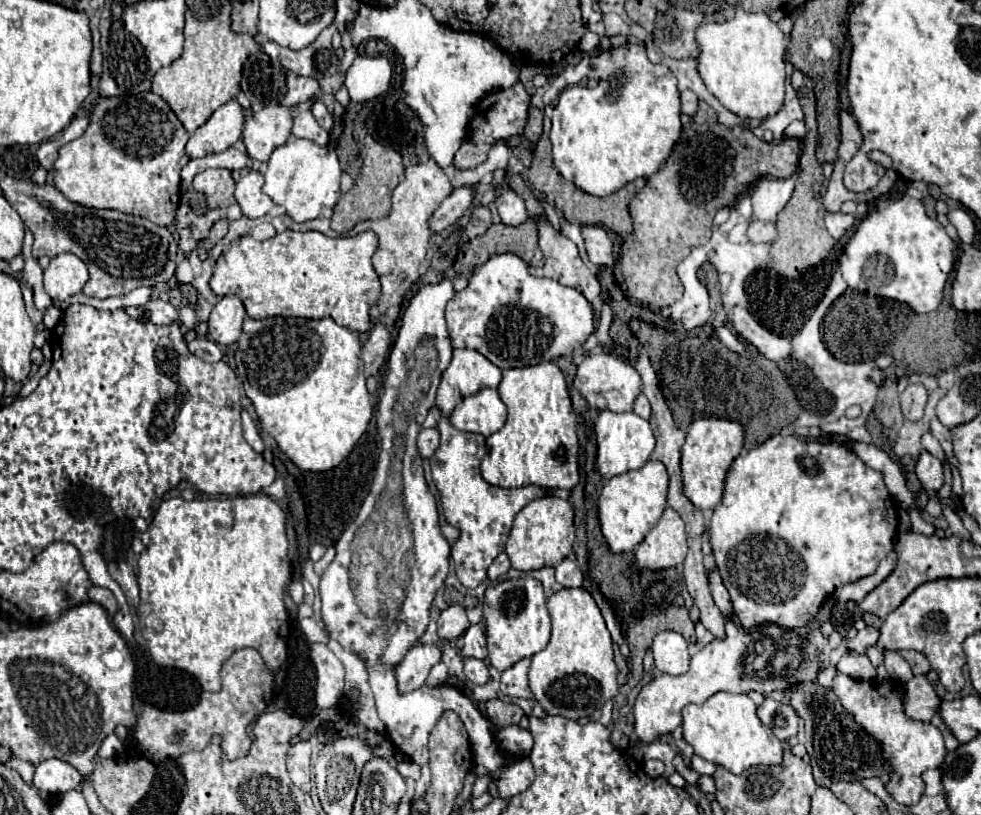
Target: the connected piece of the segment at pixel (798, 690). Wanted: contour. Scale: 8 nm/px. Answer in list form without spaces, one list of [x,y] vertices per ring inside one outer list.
[[[803,681],[803,685],[795,685],[795,689],[785,689],[785,693],[791,707],[805,721],[805,747],[811,757],[813,777],[817,785],[829,787],[835,781],[863,781],[867,777],[893,775],[891,763],[883,757],[879,741],[875,741],[875,737],[855,725],[855,719],[843,709],[843,705],[839,705],[839,697],[833,693],[833,689],[821,687],[817,685],[817,681]]]

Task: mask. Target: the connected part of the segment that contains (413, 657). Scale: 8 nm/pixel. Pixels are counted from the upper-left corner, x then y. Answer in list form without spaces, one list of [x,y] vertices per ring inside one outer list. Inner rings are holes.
[[[419,643],[419,645],[411,647],[395,669],[399,693],[409,693],[409,691],[419,689],[425,683],[429,669],[437,661],[441,661],[441,649],[437,645]]]

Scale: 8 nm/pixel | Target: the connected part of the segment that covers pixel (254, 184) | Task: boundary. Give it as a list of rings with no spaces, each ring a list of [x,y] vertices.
[[[249,171],[237,181],[235,197],[245,217],[251,217],[251,219],[263,217],[275,205],[271,197],[267,197],[261,191],[261,187],[263,187],[263,175],[259,171]]]

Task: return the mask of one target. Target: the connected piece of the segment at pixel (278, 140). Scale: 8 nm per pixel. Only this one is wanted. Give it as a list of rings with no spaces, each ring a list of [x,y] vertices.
[[[267,105],[261,111],[253,113],[253,117],[245,121],[243,129],[243,143],[249,157],[265,163],[273,149],[289,139],[291,125],[293,117],[285,105]]]

